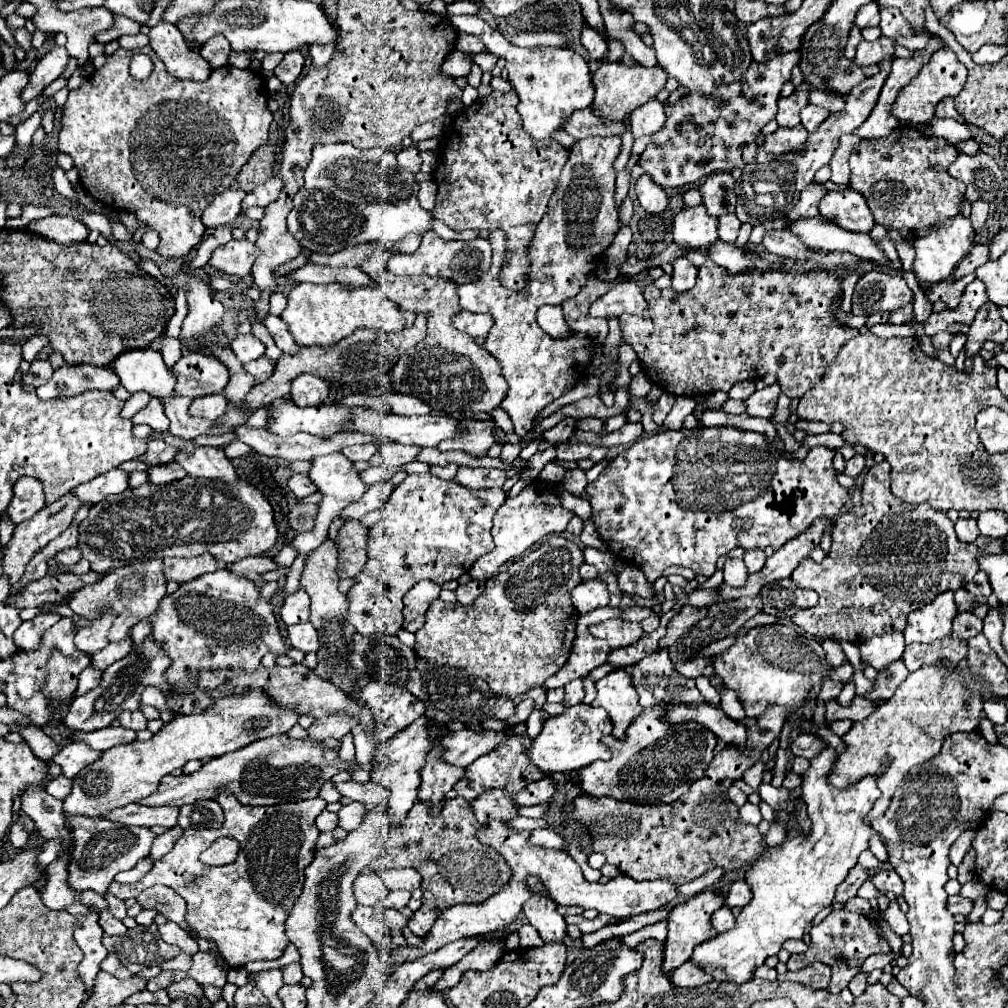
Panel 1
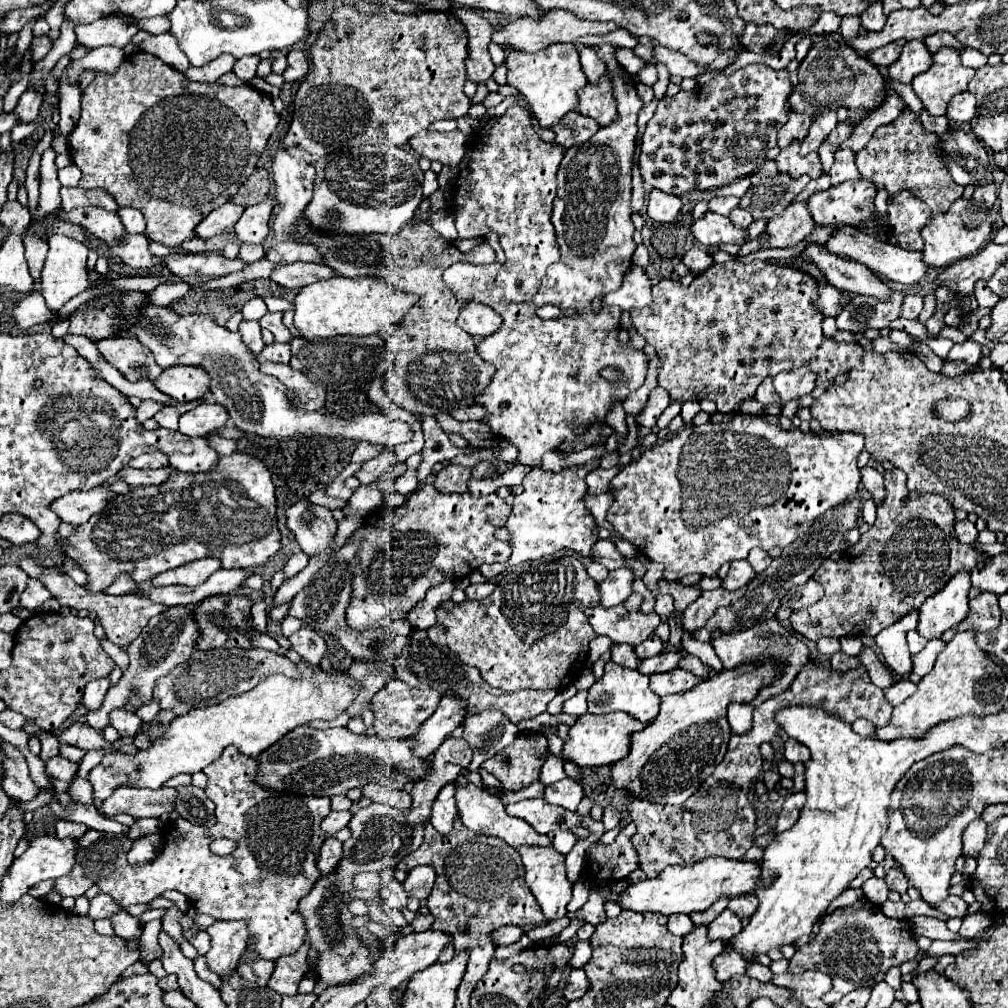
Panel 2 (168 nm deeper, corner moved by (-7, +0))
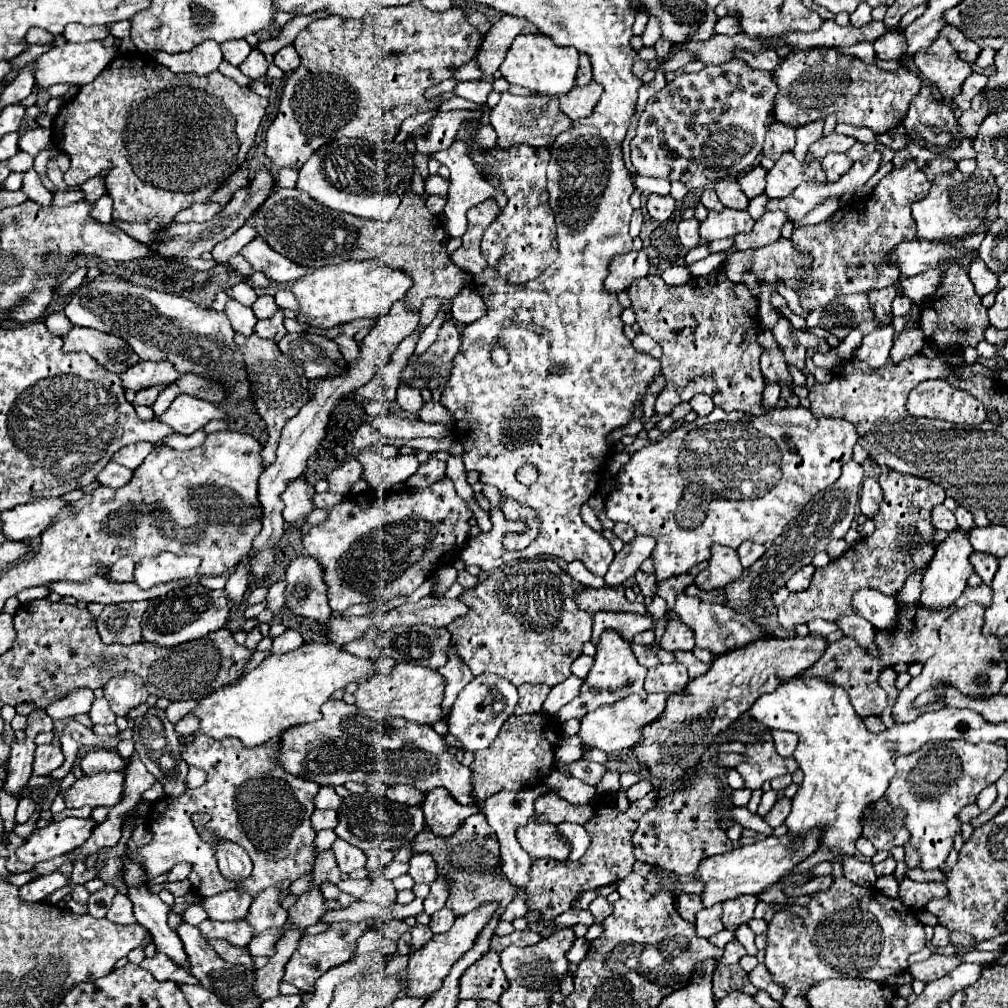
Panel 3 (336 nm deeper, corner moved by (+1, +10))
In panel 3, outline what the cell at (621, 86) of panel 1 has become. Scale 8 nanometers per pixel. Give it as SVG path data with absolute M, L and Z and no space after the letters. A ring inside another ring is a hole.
M592 81L586 87L574 87L574 89L570 89L570 93L558 97L562 113L570 115L574 121L588 117L592 113L592 109L598 105L600 95L602 95L602 87L594 89L592 85L596 85L596 81Z

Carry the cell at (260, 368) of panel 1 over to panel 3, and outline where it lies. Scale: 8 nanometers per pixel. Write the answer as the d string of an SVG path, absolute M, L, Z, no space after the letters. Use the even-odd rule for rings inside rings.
M278 309L278 313L274 317L270 317L268 321L258 321L256 327L254 327L254 333L258 337L264 337L264 339L272 339L272 341L280 341L284 335L286 335L286 329L284 329L284 315L282 311Z

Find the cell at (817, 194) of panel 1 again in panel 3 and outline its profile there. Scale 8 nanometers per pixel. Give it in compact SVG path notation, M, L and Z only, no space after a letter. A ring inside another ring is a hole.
M768 211L764 213L754 229L746 235L746 233L740 233L734 237L734 247L736 251L744 251L744 249L756 249L756 247L764 247L764 245L770 245L774 243L778 237L780 237L780 231L782 231L782 225L788 221L786 213L782 211Z

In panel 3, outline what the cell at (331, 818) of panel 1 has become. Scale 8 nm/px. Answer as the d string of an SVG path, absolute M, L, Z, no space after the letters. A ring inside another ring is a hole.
M316 809L314 811L314 815L312 815L312 827L316 829L316 831L320 831L320 829L334 829L338 825L338 815L336 815L336 811L332 811L332 809L326 809L326 811L320 811L320 809Z

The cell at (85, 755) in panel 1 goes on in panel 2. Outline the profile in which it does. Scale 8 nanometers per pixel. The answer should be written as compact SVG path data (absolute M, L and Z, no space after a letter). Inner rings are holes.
M60 755L46 761L46 773L52 779L60 779L60 781L70 783L72 777L76 775L76 771L78 771L78 763L72 763L72 761L68 761L68 759L60 757Z

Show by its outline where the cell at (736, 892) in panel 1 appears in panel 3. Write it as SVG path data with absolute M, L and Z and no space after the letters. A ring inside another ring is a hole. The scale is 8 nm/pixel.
M742 895L742 897L726 901L724 903L724 915L722 915L724 927L734 931L738 925L748 923L752 919L756 903L758 903L758 899L754 895Z

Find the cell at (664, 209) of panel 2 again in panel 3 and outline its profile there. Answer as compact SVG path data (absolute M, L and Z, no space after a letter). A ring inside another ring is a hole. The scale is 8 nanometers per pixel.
M648 195L646 199L646 209L650 217L656 221L670 219L674 207L676 207L676 201L672 199L672 195Z

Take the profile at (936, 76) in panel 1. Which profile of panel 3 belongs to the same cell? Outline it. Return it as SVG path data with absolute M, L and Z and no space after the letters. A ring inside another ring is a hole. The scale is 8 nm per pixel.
M942 35L926 51L936 53L918 53L914 63L922 77L938 89L942 99L950 99L960 91L960 85L972 73L972 67L958 57L956 49Z

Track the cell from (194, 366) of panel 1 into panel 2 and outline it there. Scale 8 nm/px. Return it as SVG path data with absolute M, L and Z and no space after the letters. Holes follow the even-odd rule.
M182 365L164 369L162 377L154 381L158 391L170 395L172 399L178 399L180 403L194 401L206 395L208 383L210 377L206 371L202 371L200 367L182 367Z

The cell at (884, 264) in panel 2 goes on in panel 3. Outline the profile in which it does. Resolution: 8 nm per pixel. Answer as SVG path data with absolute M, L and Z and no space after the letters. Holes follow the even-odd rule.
M974 233L966 237L966 241L950 245L930 245L930 241L918 241L918 239L902 241L888 253L888 261L904 277L910 277L938 265L938 261L958 257L958 253L964 253L966 249L978 249L984 237L986 233Z

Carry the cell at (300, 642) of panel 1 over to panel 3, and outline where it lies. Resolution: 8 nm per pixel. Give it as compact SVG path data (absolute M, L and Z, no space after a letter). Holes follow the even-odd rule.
M286 629L282 635L274 637L272 653L288 653L288 651L298 649L302 643L304 643L304 639L296 629Z

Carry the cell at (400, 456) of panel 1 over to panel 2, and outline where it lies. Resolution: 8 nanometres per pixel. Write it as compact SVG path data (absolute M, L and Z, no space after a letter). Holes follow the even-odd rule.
M384 449L382 455L366 461L360 471L354 473L354 477L360 481L360 485L370 485L374 483L384 471L388 471L388 467L394 463L394 451L392 449Z

